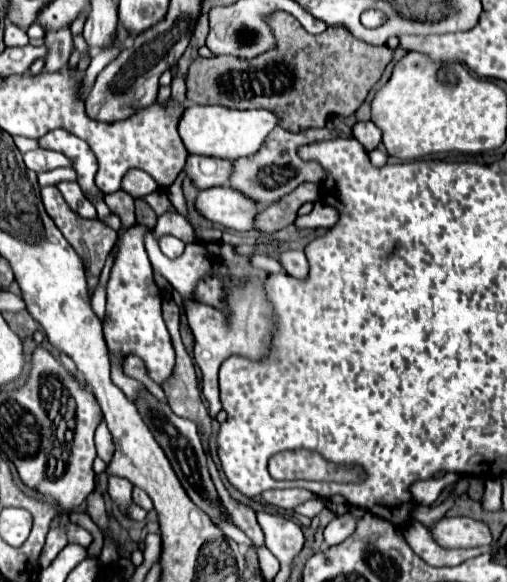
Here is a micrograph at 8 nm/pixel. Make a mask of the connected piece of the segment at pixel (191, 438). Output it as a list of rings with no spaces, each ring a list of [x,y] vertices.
[[[145,394],[139,402],[137,402],[137,408],[145,420],[145,424],[151,428],[155,440],[159,442],[159,446],[163,448],[163,452],[167,454],[181,486],[185,488],[187,496],[195,502],[195,506],[199,506],[203,512],[207,512],[207,516],[211,520],[221,520],[221,522],[233,522],[231,520],[231,514],[225,510],[217,490],[215,490],[215,484],[209,476],[209,470],[207,470],[207,456],[201,448],[201,442],[199,442],[199,436],[197,436],[197,428],[191,420],[185,420],[185,418],[179,418],[177,414],[171,412],[171,408],[163,402],[159,402],[155,396],[151,394]]]

